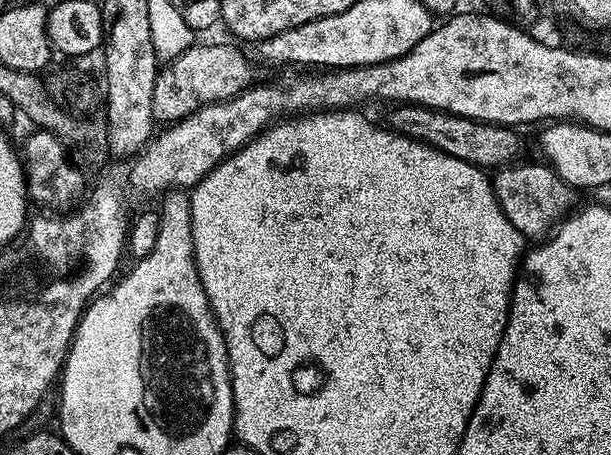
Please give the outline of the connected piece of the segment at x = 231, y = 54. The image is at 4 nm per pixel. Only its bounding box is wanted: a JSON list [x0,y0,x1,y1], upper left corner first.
[152,42,255,124]

